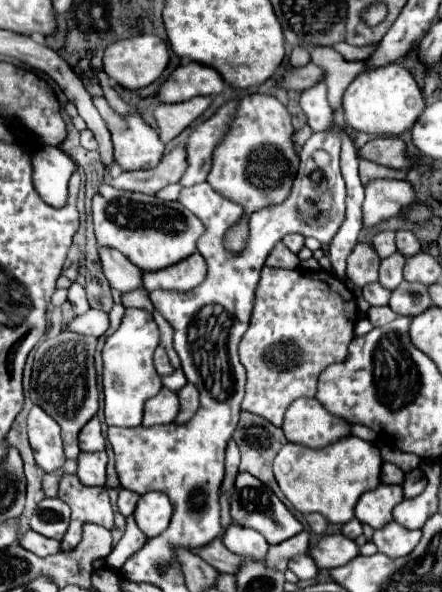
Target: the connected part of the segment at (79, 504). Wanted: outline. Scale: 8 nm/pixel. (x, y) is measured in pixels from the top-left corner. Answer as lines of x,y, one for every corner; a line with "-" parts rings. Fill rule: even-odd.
63,475
59,481
59,497
71,507
71,525
61,541
63,551
73,549
81,541
81,527
87,521
105,529
115,527
115,511
105,487
87,487
77,475

